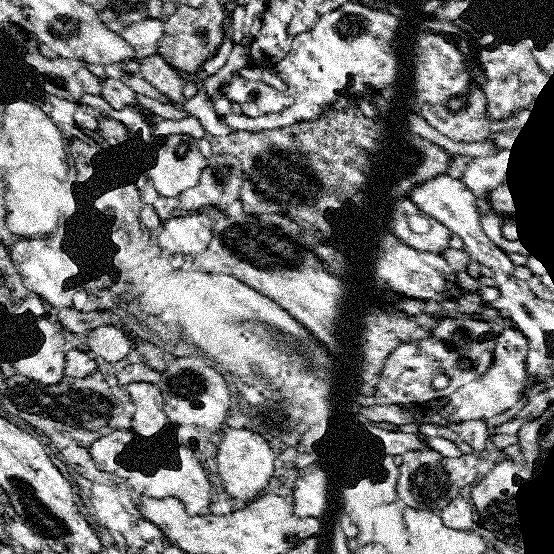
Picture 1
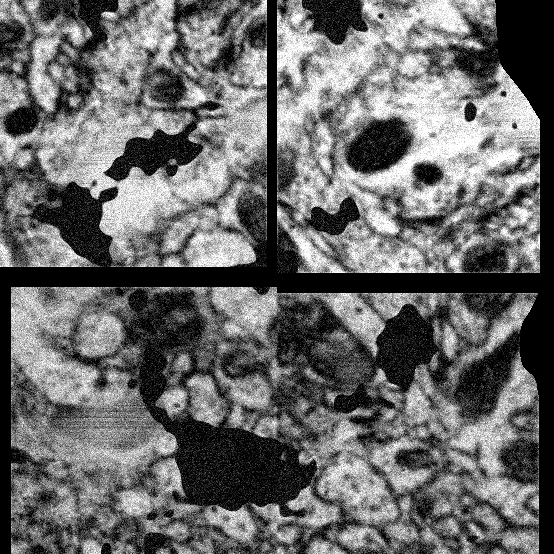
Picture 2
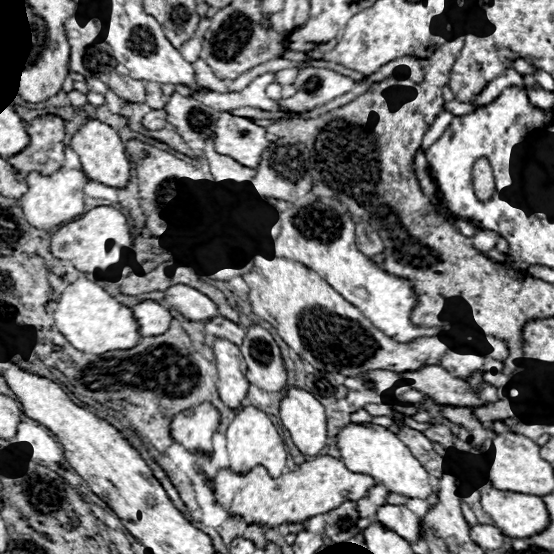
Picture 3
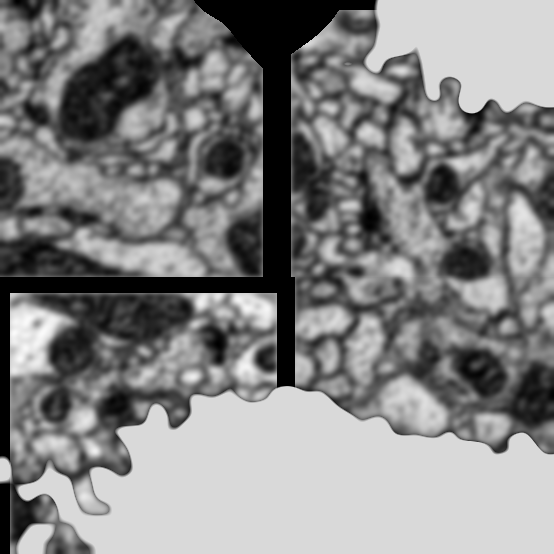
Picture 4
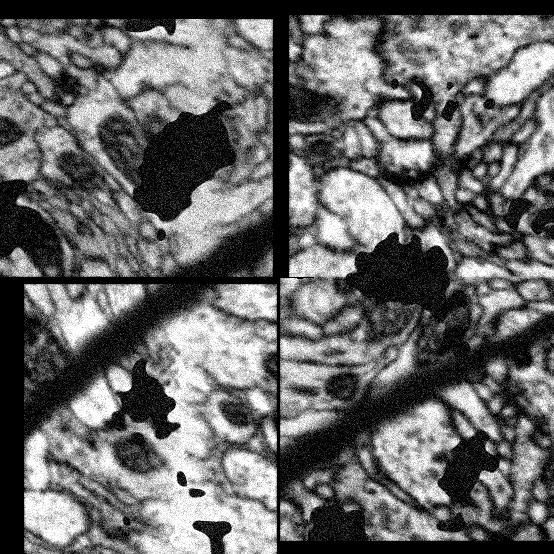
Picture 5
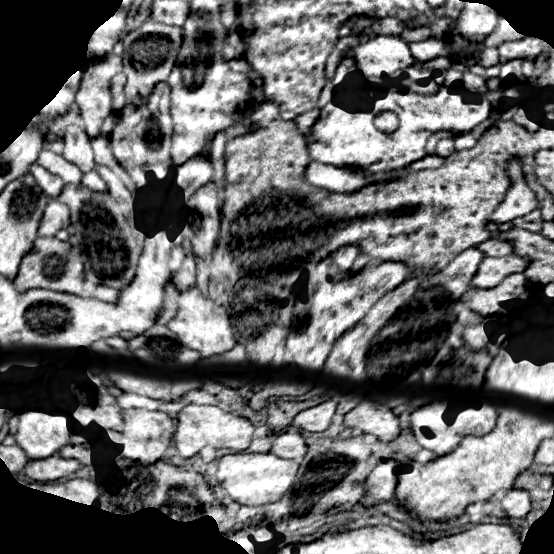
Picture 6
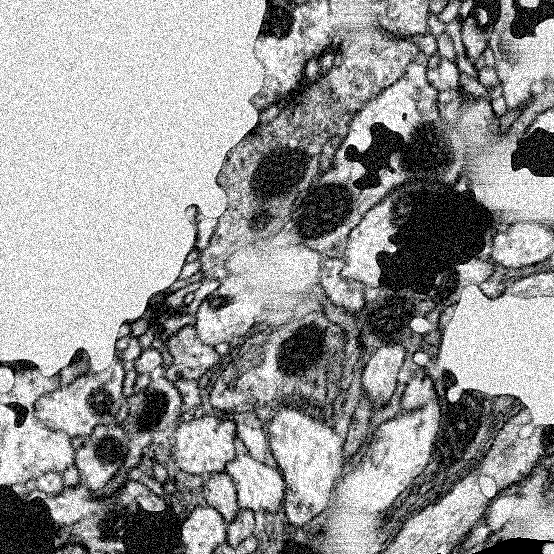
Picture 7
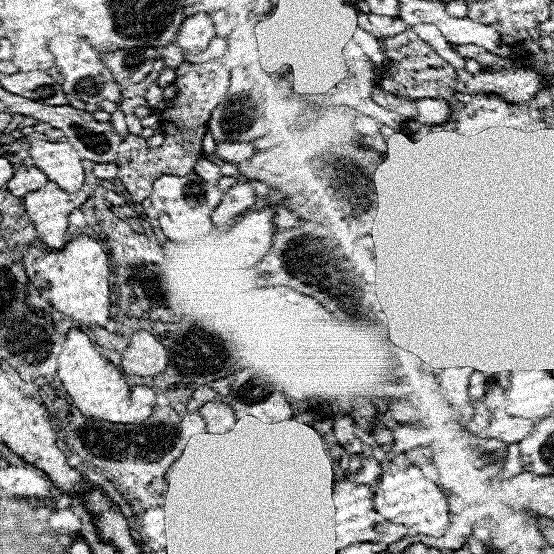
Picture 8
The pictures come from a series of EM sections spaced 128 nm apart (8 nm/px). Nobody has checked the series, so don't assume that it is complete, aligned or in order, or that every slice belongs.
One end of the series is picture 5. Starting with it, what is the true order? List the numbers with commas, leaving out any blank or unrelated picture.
5, 6, 3, 1, 7, 8, 2, 4

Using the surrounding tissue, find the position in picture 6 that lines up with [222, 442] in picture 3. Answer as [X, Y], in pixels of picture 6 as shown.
[423, 452]

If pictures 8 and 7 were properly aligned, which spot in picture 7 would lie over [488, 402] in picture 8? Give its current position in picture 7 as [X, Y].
[463, 33]

